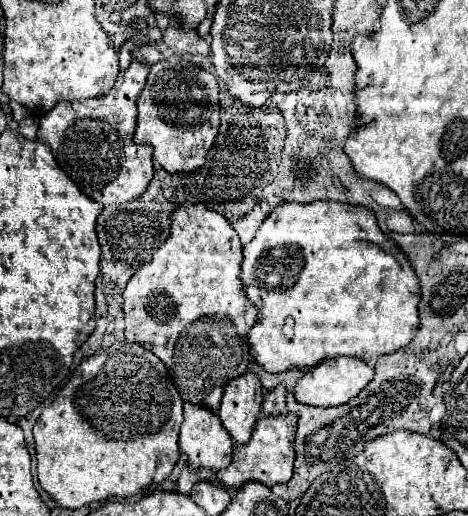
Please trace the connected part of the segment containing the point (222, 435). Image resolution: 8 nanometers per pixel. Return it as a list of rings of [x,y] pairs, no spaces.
[[[184,403],[184,423],[180,429],[180,451],[186,453],[188,457],[188,467],[192,471],[198,469],[212,469],[220,471],[230,465],[232,453],[234,453],[234,443],[226,429],[222,427],[222,421],[218,415],[210,413],[208,409],[192,403]]]

